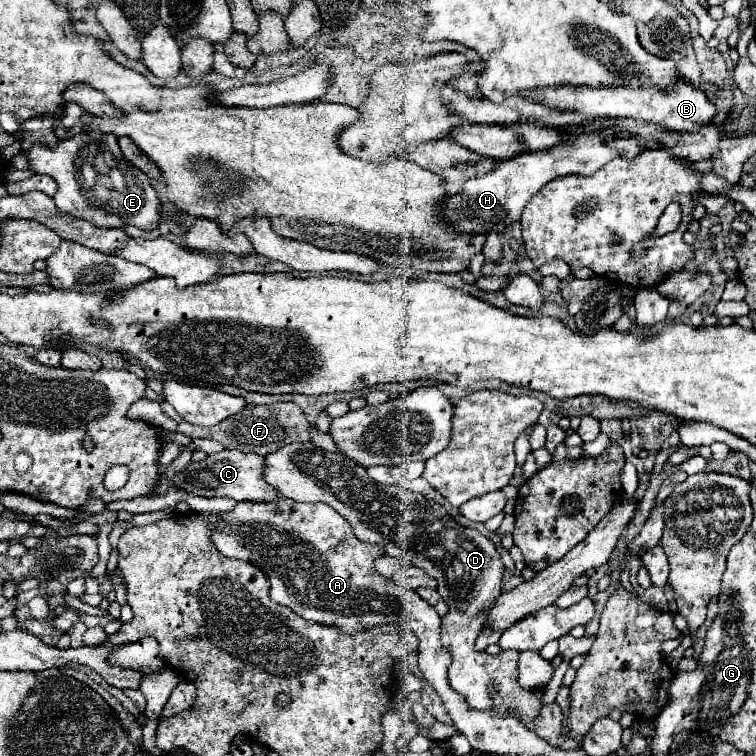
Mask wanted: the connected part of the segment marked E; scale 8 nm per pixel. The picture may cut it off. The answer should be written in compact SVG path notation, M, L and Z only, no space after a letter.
M96 130L80 132L60 140L54 148L34 144L24 154L28 170L48 174L56 180L58 192L54 194L54 202L60 212L84 218L102 228L122 228L132 224L154 230L160 226L160 200L156 198L150 178L124 158L114 136Z

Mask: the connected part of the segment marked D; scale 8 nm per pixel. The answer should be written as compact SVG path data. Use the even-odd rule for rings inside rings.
M296 442L280 448L278 452L272 452L264 456L264 468L262 476L272 488L276 488L284 498L292 498L296 502L324 502L332 506L338 514L342 514L354 528L354 534L358 540L364 540L368 544L378 544L386 550L388 556L400 556L408 558L416 568L422 568L428 576L438 580L438 592L440 596L450 604L450 612L442 618L442 644L452 654L452 664L448 668L448 682L452 690L456 690L460 696L464 696L470 710L494 710L496 716L508 716L508 712L514 712L520 716L522 724L530 730L534 730L534 720L540 716L542 710L542 696L544 690L532 690L522 688L518 684L518 652L516 654L482 654L474 648L474 640L478 638L486 608L500 596L502 592L502 576L504 576L504 564L500 560L500 554L492 540L482 536L478 530L464 528L456 524L448 514L446 508L440 506L434 500L428 500L420 494L414 494L410 490L398 490L396 486L378 484L368 474L366 468L356 464L350 458L344 458L342 454L330 454L322 448L314 446L312 442Z

